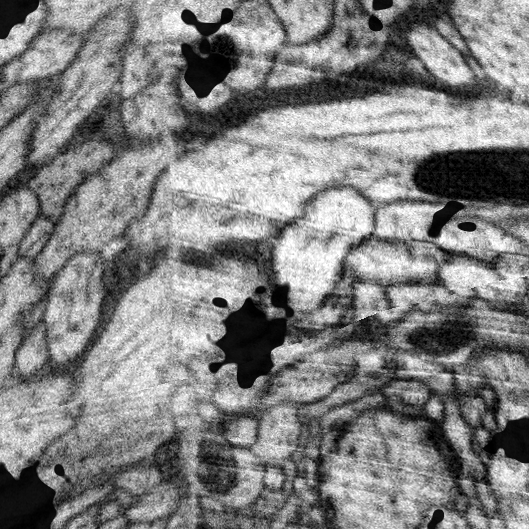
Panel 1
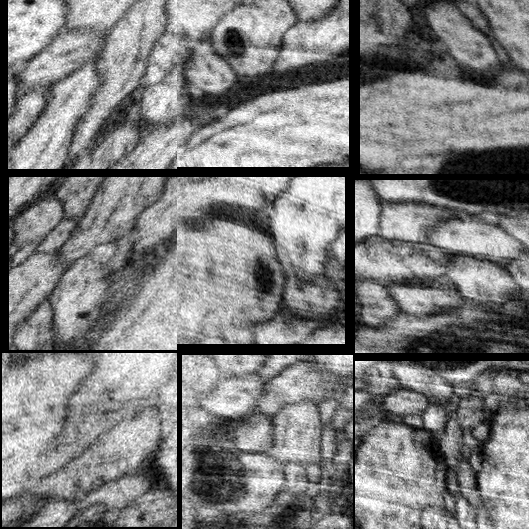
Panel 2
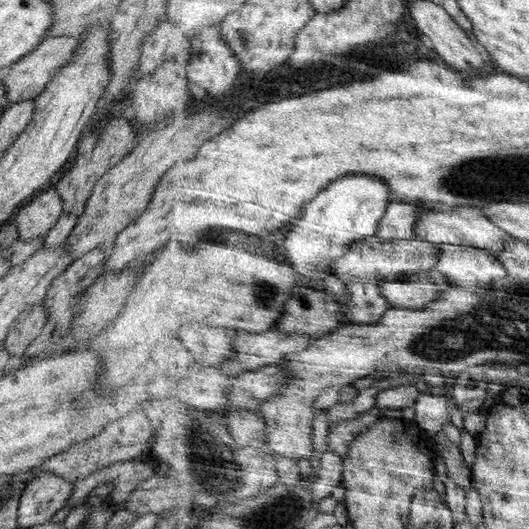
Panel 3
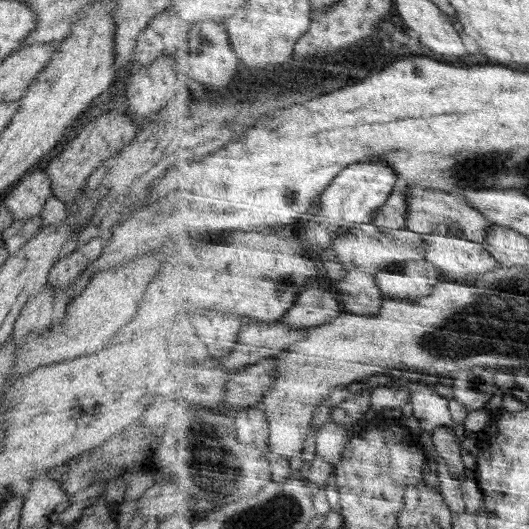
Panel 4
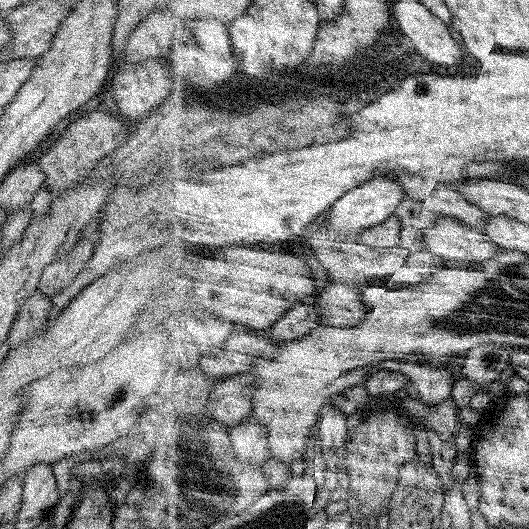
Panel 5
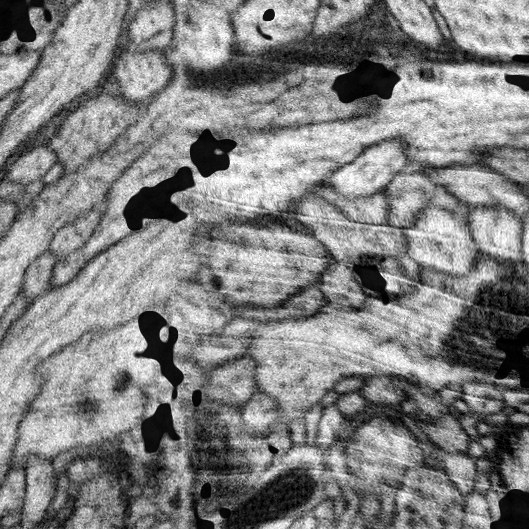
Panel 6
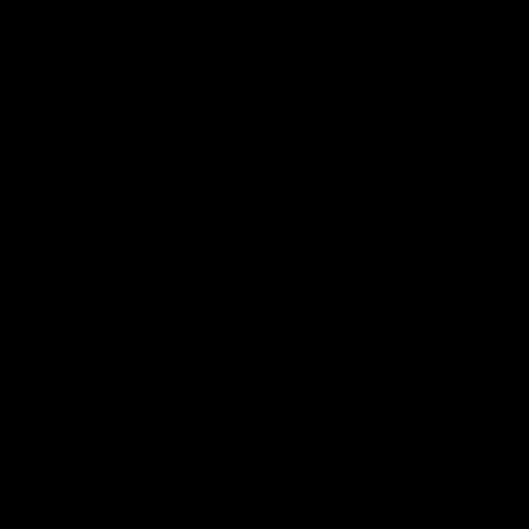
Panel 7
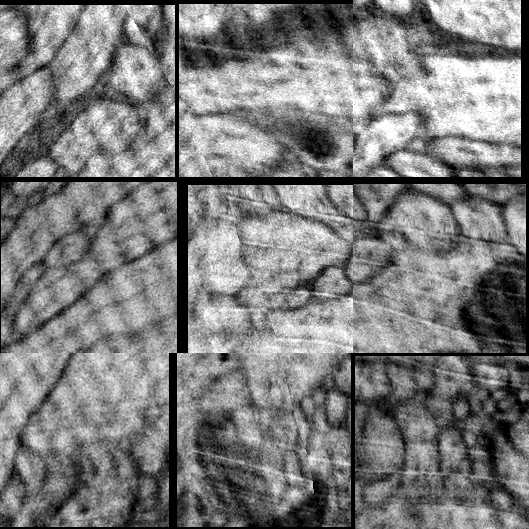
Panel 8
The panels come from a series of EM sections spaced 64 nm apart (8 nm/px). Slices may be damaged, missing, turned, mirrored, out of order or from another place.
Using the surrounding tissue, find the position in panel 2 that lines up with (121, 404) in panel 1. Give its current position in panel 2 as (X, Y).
(105, 404)

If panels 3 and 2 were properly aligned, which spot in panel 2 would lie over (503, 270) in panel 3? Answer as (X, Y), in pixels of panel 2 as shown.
(505, 276)

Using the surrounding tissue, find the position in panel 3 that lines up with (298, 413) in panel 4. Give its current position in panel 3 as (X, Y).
(302, 415)

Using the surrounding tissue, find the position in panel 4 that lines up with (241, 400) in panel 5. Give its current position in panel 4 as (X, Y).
(250, 388)

